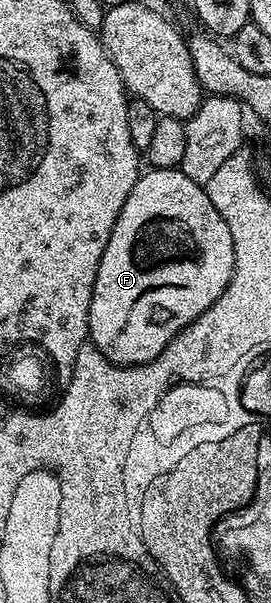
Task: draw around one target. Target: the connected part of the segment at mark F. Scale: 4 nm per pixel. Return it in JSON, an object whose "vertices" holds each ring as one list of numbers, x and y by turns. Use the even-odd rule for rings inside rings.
{"vertices":[[152,168,145,171,140,181,130,190,130,198,122,206,122,214,118,214,118,222,114,222,114,230,110,234,110,242,106,242,106,250,102,254,102,262,98,262,98,278,94,278,94,294,90,298,90,314,88,315,88,340,107,358,111,364,131,366,148,364,151,360,159,360,162,350,172,343,172,339,183,328,189,328,226,290,232,277,236,275,236,259,234,258,234,240,230,238,230,226,222,222,222,214,214,210,214,202,210,202,205,185,192,182,179,168]]}

